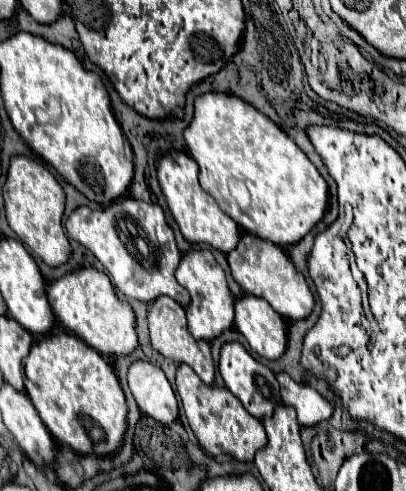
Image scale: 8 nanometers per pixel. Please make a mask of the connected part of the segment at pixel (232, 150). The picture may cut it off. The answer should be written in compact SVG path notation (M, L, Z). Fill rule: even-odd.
M217 91L199 95L195 99L193 119L183 135L189 155L199 165L201 187L217 201L221 211L235 219L237 225L247 233L273 241L279 247L289 247L295 245L295 241L303 239L323 217L327 207L325 179L291 137L287 137L273 121L263 117L263 113L259 113L253 105L247 105L243 99Z

